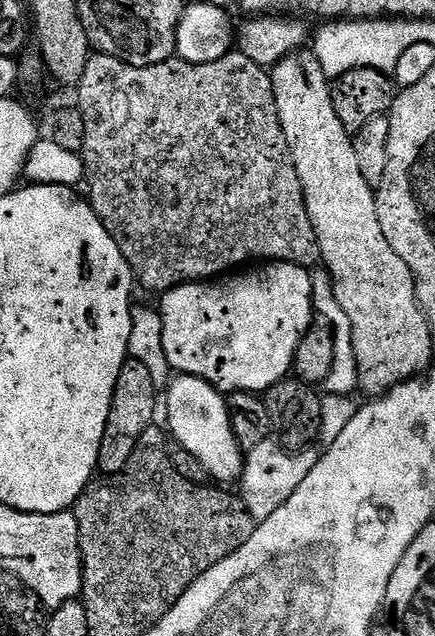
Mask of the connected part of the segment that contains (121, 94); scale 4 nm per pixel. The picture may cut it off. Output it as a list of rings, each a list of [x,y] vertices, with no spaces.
[[[231,50],[224,58],[207,64],[193,64],[171,58],[151,68],[141,68],[128,62],[120,62],[120,58],[94,54],[91,55],[88,66],[84,66],[84,78],[80,78],[76,92],[76,106],[82,111],[86,131],[80,155],[86,165],[84,184],[85,187],[90,187],[88,203],[94,207],[94,213],[100,217],[108,234],[112,234],[116,246],[120,246],[120,254],[124,254],[135,281],[141,287],[143,284],[150,292],[165,294],[172,288],[179,288],[181,284],[206,282],[231,270],[241,269],[251,262],[283,260],[289,264],[303,266],[319,263],[316,230],[312,230],[312,218],[308,218],[308,206],[304,202],[300,178],[296,174],[294,159],[284,138],[284,130],[280,126],[274,82],[271,73],[252,62],[252,58],[240,51]]]

